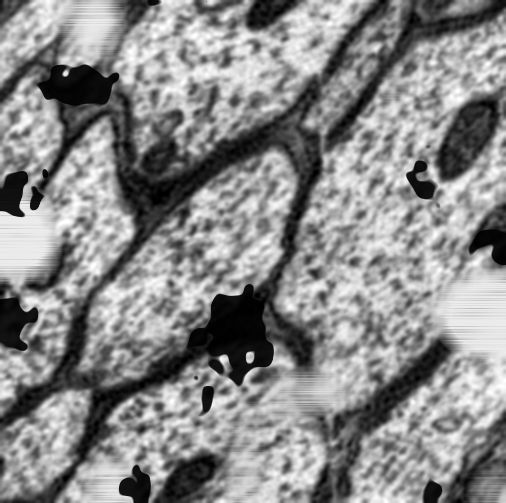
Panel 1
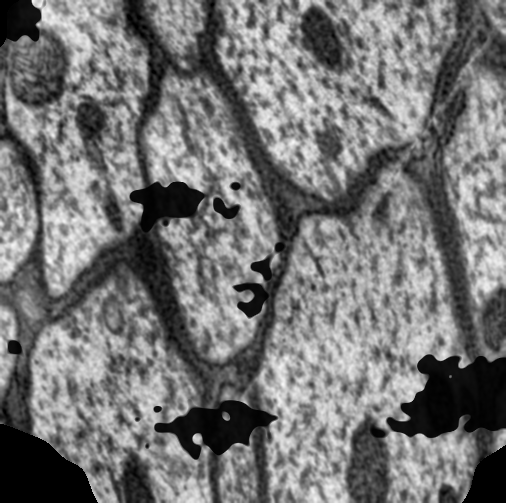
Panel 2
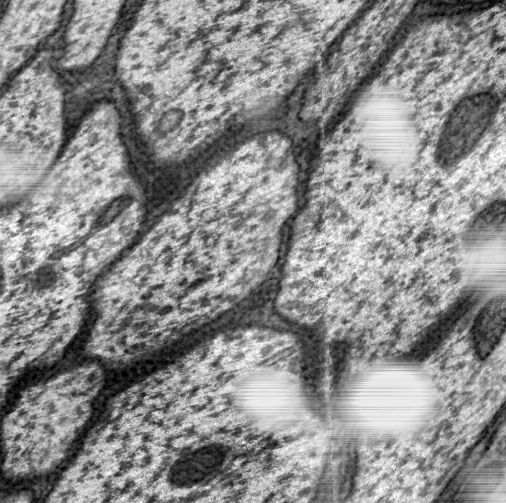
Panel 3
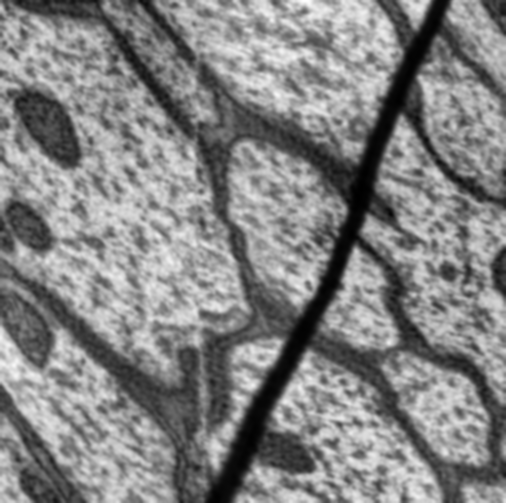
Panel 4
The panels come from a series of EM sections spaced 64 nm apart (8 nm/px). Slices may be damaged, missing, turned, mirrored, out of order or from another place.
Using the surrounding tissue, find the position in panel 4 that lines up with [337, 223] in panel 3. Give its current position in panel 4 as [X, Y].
[183, 230]

